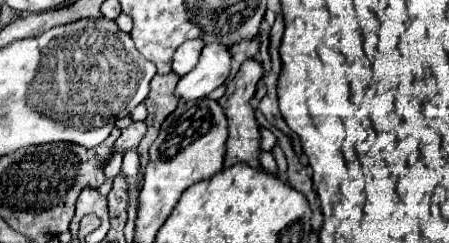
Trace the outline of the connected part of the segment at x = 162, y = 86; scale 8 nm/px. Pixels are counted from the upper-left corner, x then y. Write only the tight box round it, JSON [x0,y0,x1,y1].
[138,72,180,186]

